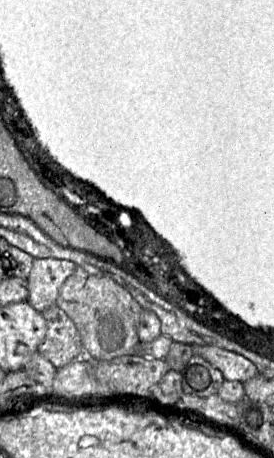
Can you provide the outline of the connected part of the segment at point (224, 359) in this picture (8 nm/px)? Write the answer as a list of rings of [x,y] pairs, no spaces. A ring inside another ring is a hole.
[[[191,346],[193,346],[194,356],[202,358],[218,369],[225,381],[244,383],[258,375],[255,365],[239,355],[213,346]]]

